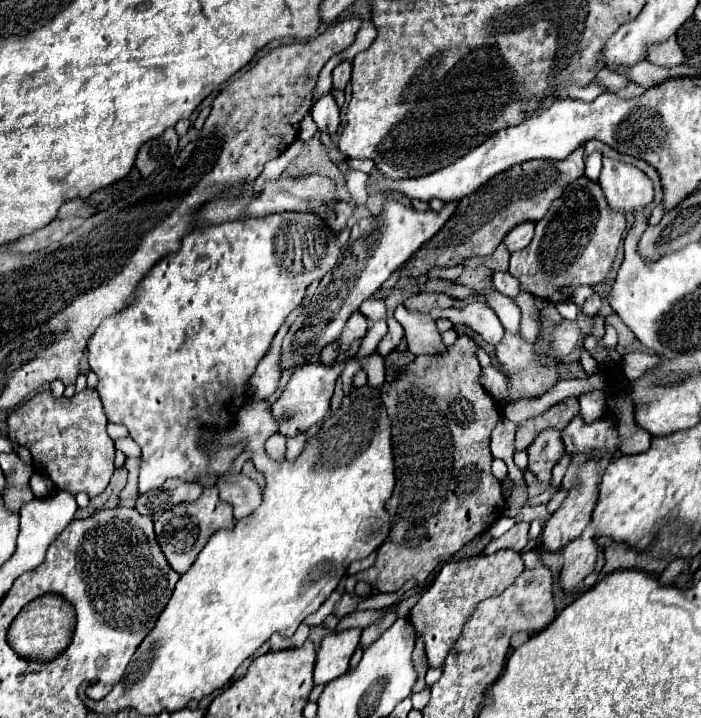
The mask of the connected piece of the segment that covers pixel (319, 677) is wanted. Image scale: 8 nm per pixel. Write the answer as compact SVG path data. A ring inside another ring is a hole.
M349 628L343 632L333 632L321 640L315 662L315 684L331 682L343 676L349 668L349 660L359 646L361 628Z

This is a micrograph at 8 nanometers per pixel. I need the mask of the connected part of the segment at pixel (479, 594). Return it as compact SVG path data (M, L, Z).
M499 550L489 556L475 556L461 562L447 562L437 574L433 586L421 596L421 600L409 612L409 620L415 624L417 634L425 640L425 652L431 668L441 668L449 650L455 646L465 622L477 604L489 596L501 594L511 586L525 570L521 554L515 550Z

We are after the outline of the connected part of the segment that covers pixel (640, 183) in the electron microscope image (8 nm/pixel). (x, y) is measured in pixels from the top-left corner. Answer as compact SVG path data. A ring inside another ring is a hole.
M603 158L599 184L613 210L623 214L653 202L653 180L633 164L615 158Z

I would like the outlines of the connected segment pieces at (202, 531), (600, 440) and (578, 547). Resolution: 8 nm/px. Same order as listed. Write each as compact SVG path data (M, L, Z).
M205 488L203 494L199 496L199 500L177 504L171 510L167 510L165 514L161 514L161 518L155 520L155 534L157 534L157 542L163 550L169 566L177 574L183 574L195 562L197 554L207 544L209 536L221 528L233 528L233 524L235 524L233 510L227 502L219 500L219 490Z
M575 416L569 426L561 434L565 450L575 454L583 450L593 450L593 448L607 448L615 452L617 448L617 428L611 424L611 420L597 420L593 424L583 424L581 416Z
M579 536L569 542L563 550L563 570L561 570L561 586L571 588L583 582L595 570L597 558L597 542L593 538Z

